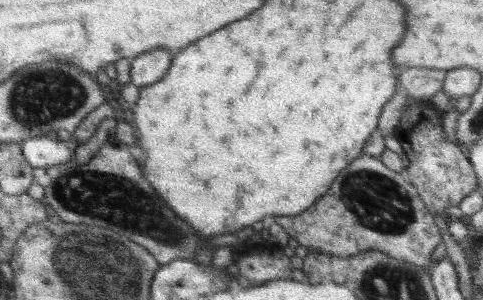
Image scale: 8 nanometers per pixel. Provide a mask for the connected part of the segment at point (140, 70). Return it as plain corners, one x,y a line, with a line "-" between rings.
156,48
145,52
137,60
133,60
130,70
130,82
137,88
158,83
173,66
173,50

